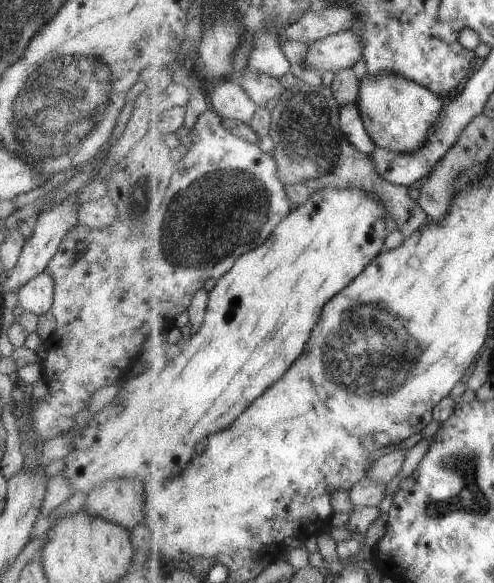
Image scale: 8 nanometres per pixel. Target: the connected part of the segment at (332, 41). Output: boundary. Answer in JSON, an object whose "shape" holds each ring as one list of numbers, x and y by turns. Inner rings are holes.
{"shape":[[352,29,340,31,308,45,303,67,309,67,315,75,326,70,336,74,364,59,363,48,363,39,358,33]]}

